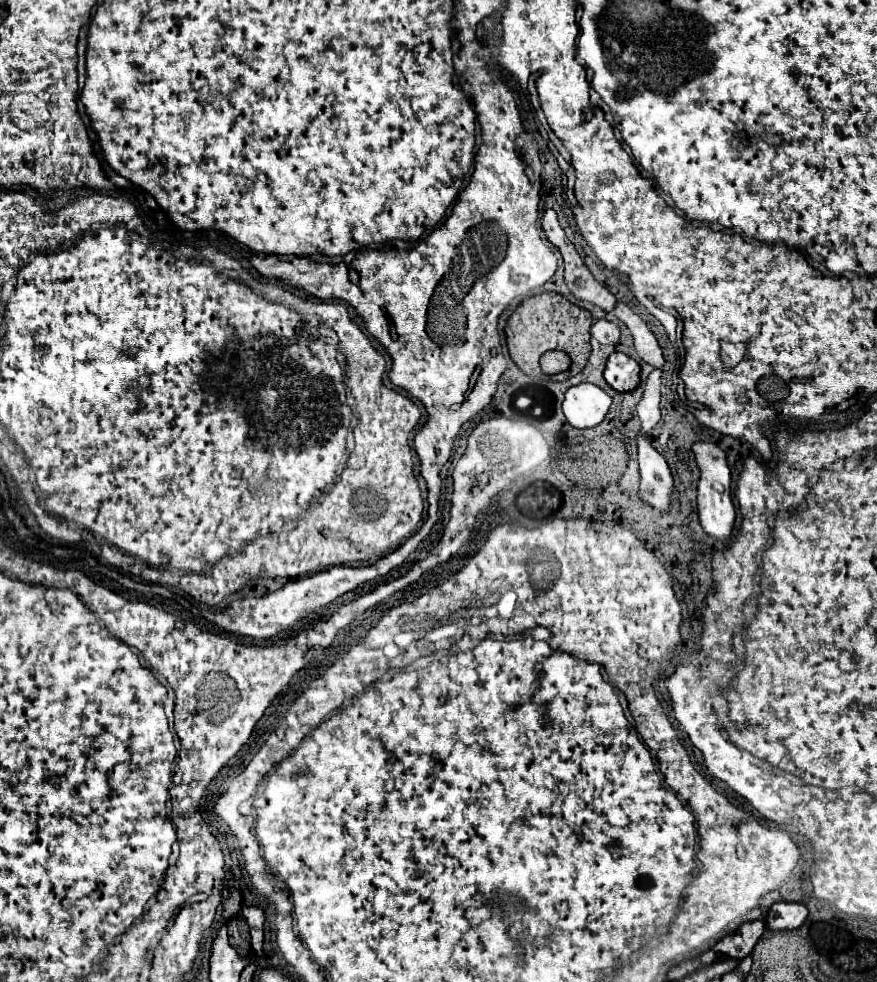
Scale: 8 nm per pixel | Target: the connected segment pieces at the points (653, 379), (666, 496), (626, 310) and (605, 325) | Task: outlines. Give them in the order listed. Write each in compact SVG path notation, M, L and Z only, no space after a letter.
M654 369L650 373L644 387L644 395L636 407L644 433L650 433L652 427L660 421L660 407L658 407L660 405L660 375L662 375L660 369Z
M640 433L638 441L638 463L640 463L640 497L656 509L666 511L670 507L672 473L666 459L652 447L648 435Z
M618 303L614 307L614 315L626 323L626 327L630 329L632 337L634 337L634 347L636 353L652 367L662 367L664 365L664 357L662 357L662 349L654 337L654 333L648 329L648 325L626 305L626 303Z
M598 319L592 327L592 337L600 343L600 345L610 345L616 343L620 337L620 327L616 323L610 323L606 319Z

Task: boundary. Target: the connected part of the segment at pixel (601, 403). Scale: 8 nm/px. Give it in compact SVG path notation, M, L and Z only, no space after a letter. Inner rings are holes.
M578 383L566 391L562 411L576 429L596 427L610 409L610 395L594 383Z

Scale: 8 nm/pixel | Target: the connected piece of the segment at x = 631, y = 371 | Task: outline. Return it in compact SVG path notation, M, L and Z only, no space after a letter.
M612 353L608 357L604 379L608 381L608 385L612 389L616 389L620 393L632 391L640 383L640 365L624 353Z

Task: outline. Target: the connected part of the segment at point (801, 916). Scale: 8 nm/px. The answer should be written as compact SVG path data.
M780 901L770 907L766 913L766 927L774 931L782 929L796 929L804 923L808 917L808 909L802 903L792 903L792 901Z

